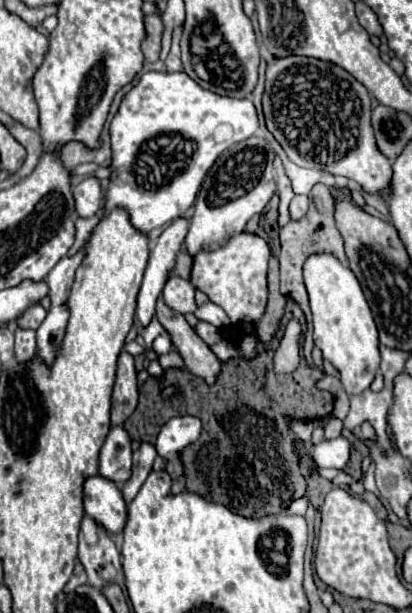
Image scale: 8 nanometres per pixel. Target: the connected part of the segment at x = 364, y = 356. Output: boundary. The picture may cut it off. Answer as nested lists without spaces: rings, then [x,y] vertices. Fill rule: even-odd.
[[[311,255],[303,267],[305,287],[313,311],[313,341],[337,371],[347,395],[357,395],[369,389],[381,365],[377,325],[365,301],[361,285],[353,271],[339,263],[333,255]]]

